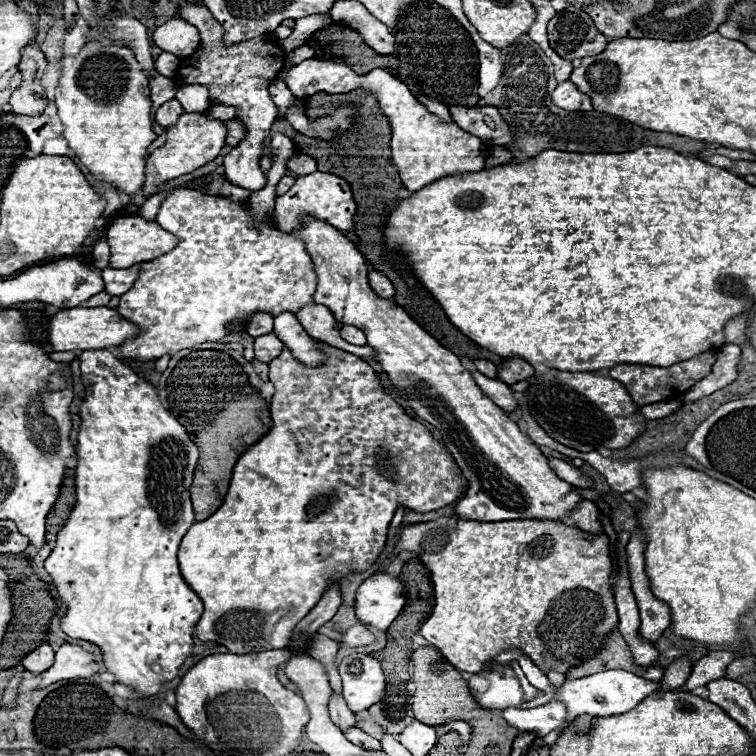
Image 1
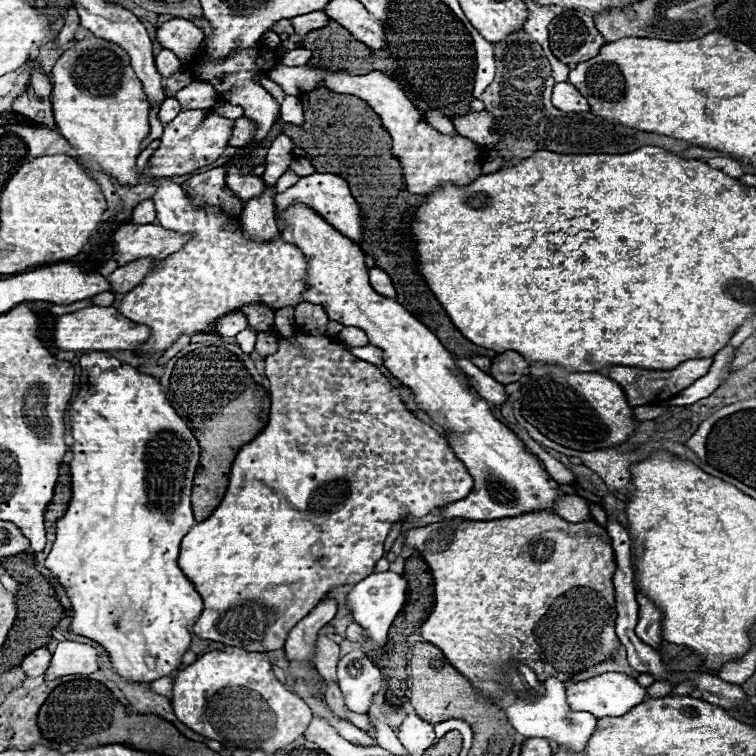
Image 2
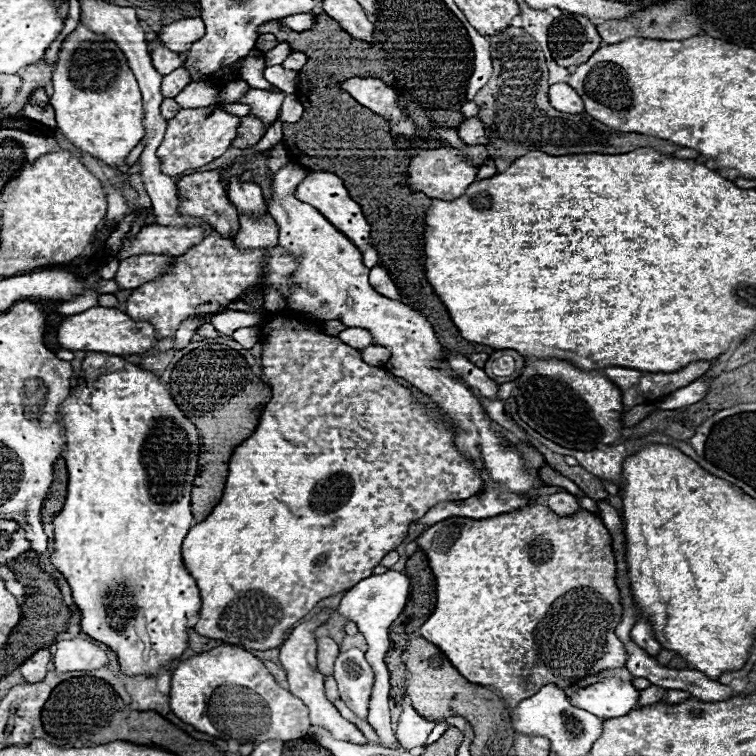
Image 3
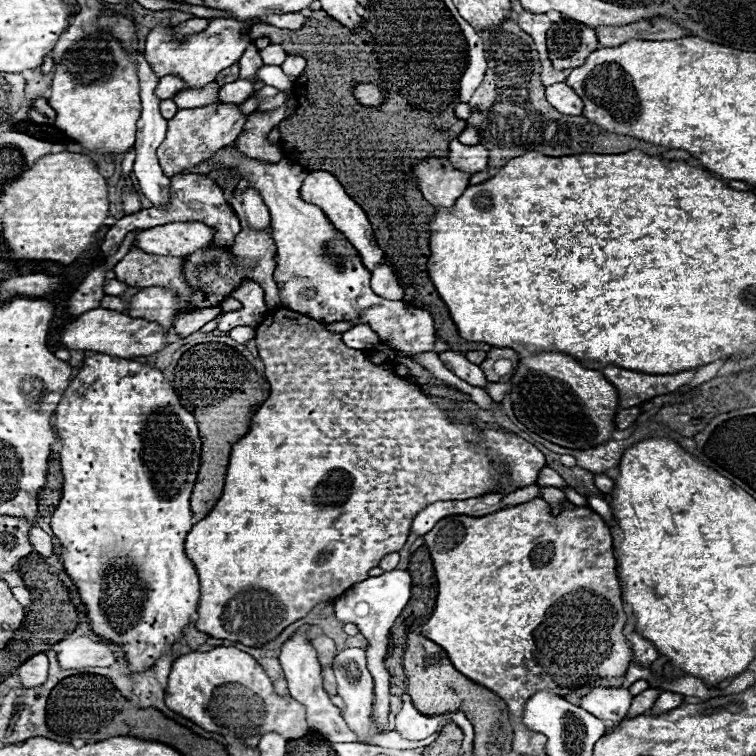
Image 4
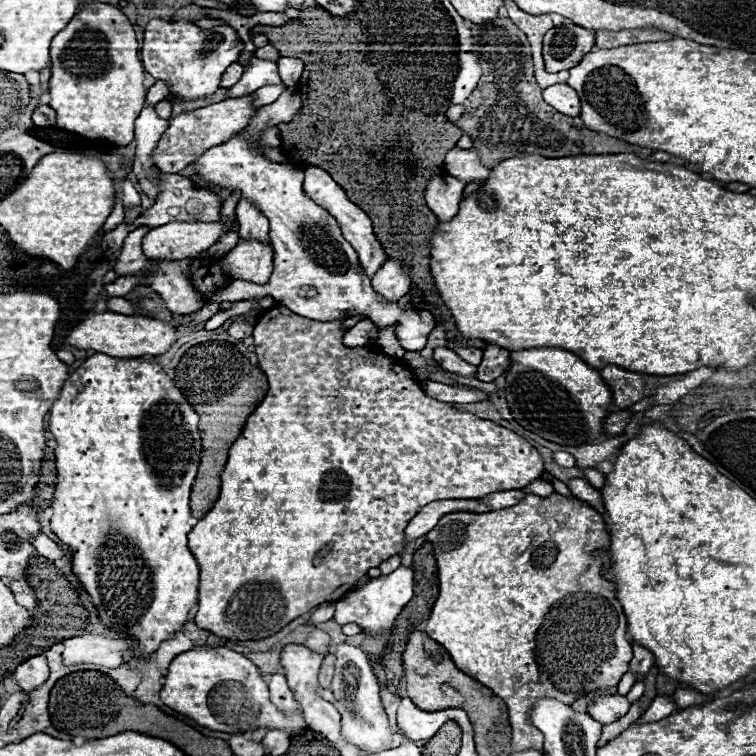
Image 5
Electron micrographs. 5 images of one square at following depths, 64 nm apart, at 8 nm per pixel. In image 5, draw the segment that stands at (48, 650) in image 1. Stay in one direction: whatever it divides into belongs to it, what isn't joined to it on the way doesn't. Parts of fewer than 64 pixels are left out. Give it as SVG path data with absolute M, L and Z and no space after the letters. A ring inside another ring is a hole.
M34 656L26 662L22 662L16 672L16 682L20 684L20 688L24 692L30 692L34 688L38 688L40 684L46 682L48 678L48 664L46 664L46 656Z

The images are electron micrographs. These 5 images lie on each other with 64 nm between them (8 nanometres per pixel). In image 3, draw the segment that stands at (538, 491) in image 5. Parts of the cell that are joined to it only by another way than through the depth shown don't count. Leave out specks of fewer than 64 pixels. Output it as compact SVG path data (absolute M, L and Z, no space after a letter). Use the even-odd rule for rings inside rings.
M556 492L548 496L548 506L558 514L558 516L574 516L582 506L578 504L576 496L570 492Z

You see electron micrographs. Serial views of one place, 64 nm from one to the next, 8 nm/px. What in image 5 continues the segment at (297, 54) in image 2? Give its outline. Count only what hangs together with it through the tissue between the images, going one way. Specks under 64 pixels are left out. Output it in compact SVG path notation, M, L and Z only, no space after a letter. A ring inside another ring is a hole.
M280 58L278 60L278 66L280 66L280 76L282 76L282 82L286 86L294 86L298 82L298 78L302 76L302 70L304 70L304 62L298 60L298 58Z

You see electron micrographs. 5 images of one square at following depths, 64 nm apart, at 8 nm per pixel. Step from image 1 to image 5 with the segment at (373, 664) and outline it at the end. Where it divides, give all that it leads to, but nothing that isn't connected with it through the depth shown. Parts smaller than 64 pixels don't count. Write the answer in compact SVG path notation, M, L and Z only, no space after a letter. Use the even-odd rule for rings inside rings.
M350 644L336 646L336 674L332 680L332 692L336 696L334 706L342 714L342 734L346 742L356 744L368 752L388 750L392 732L388 730L388 718L382 710L380 688L378 688L376 676L372 674L368 656L360 648Z

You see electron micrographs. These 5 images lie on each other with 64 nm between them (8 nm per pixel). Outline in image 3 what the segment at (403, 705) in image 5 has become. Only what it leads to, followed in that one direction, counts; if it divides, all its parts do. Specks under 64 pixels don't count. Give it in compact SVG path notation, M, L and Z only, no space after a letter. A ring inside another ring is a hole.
M406 706L400 716L398 728L396 728L396 736L402 744L402 748L412 750L416 746L426 746L426 740L434 726L436 726L436 722L428 722L412 706Z

